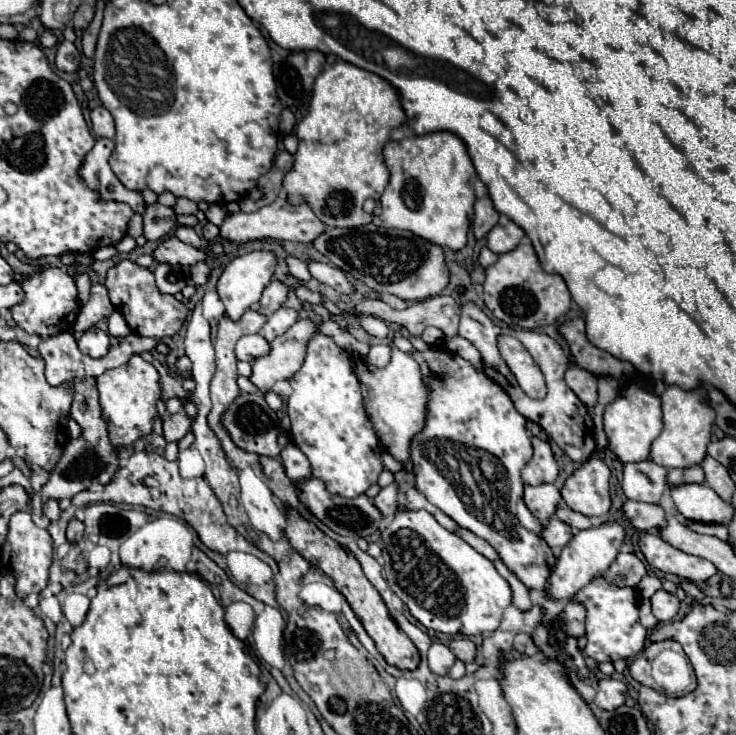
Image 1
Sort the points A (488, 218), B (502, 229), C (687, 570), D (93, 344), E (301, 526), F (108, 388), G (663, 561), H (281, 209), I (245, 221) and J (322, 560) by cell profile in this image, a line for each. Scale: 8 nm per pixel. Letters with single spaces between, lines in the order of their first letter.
A
B
C G
D
E J
F
H I

